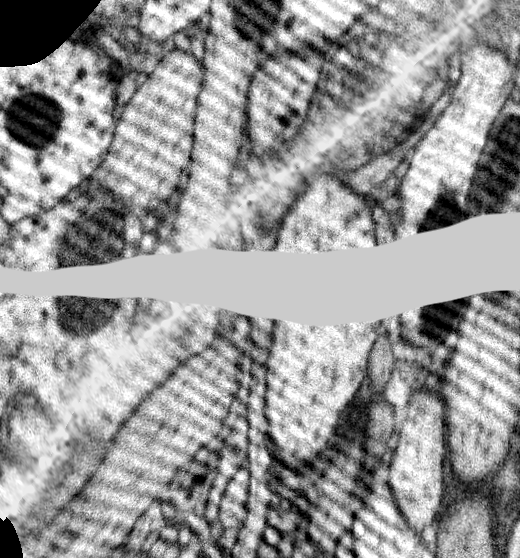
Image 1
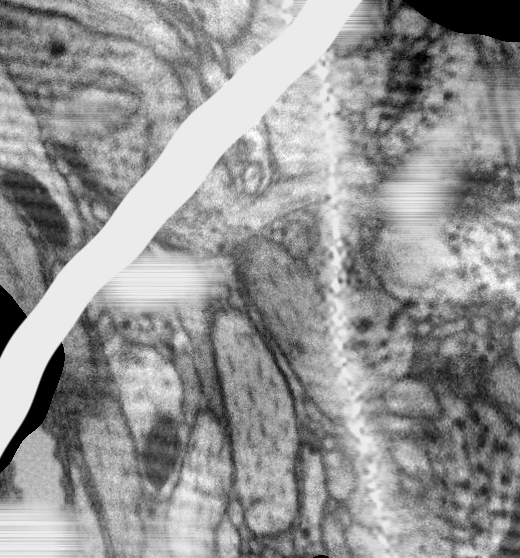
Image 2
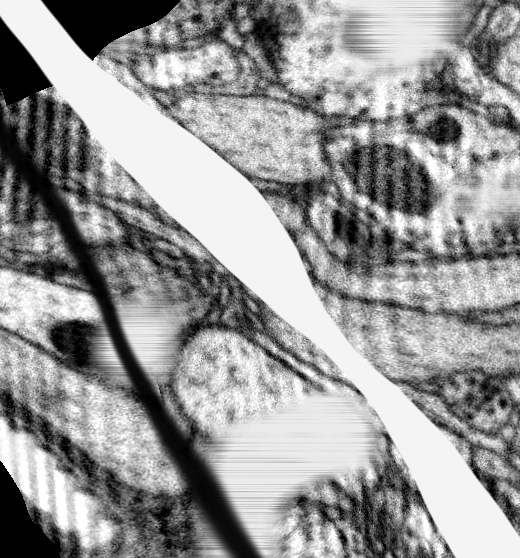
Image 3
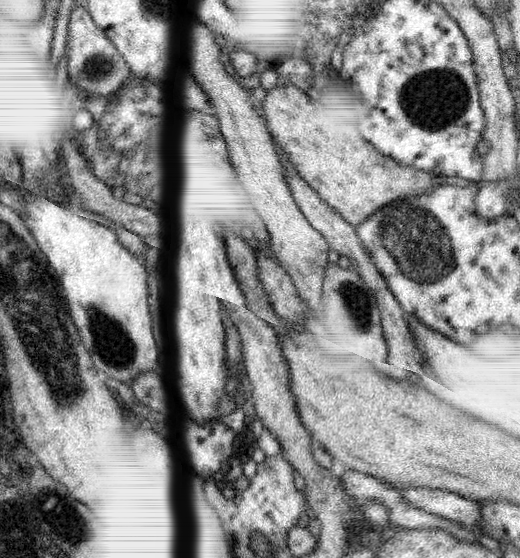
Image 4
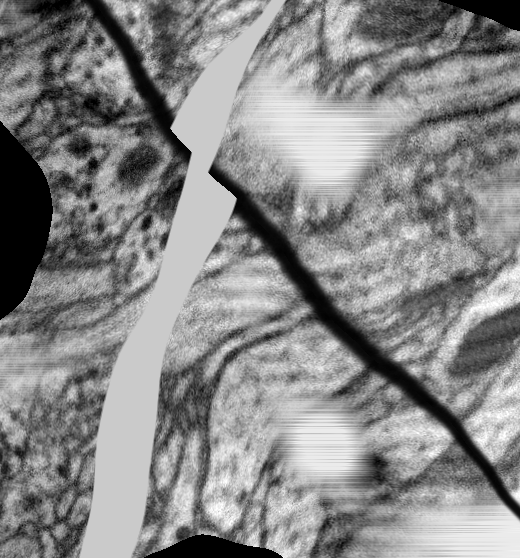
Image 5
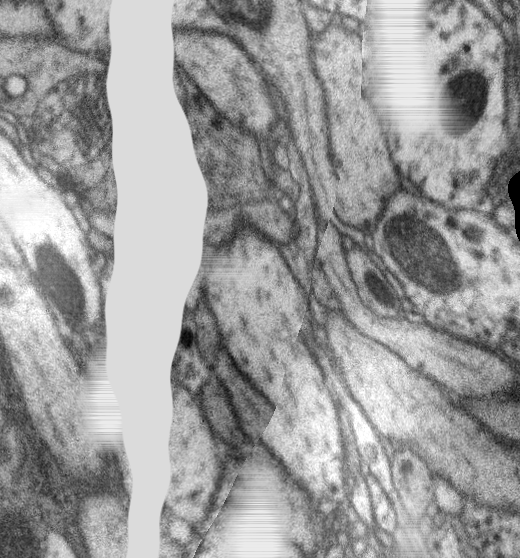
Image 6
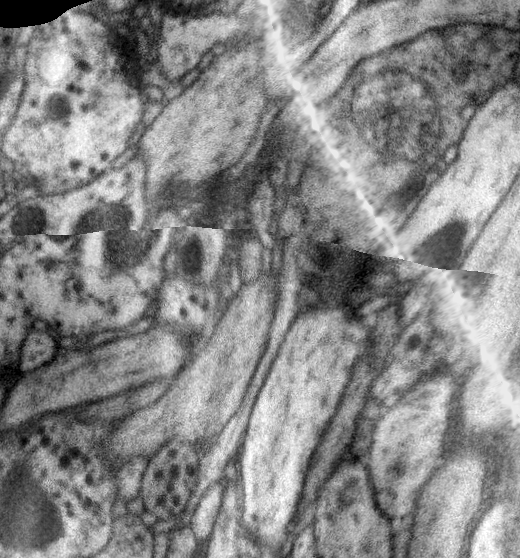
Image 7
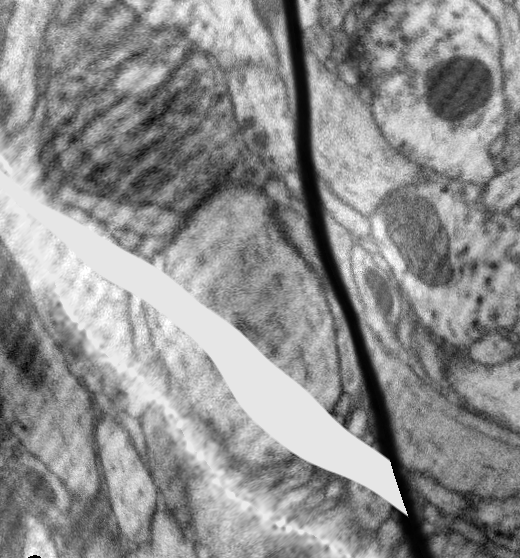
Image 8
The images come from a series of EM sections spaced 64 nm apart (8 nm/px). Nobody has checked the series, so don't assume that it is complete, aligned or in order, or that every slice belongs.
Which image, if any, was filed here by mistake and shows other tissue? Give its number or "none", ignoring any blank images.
none

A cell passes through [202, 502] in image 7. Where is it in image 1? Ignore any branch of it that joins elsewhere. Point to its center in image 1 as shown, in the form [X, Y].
[233, 509]

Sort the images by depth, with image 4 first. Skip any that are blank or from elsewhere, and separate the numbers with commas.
4, 8, 1, 6, 3, 7, 5, 2

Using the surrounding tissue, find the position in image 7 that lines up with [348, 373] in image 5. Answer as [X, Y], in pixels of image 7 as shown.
[333, 380]

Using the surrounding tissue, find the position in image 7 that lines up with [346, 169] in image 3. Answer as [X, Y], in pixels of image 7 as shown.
[130, 211]

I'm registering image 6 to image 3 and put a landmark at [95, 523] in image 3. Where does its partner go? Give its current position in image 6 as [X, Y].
[3, 440]

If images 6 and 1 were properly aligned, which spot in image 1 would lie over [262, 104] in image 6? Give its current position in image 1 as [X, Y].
[261, 111]

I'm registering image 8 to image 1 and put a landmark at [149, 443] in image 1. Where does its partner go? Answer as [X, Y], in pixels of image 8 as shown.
[408, 405]

